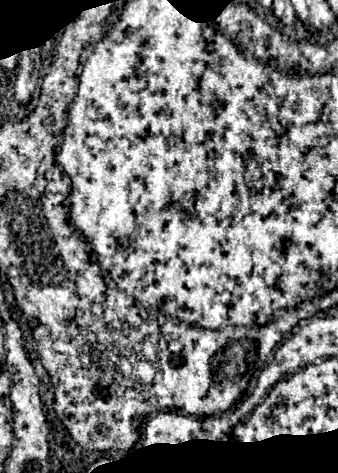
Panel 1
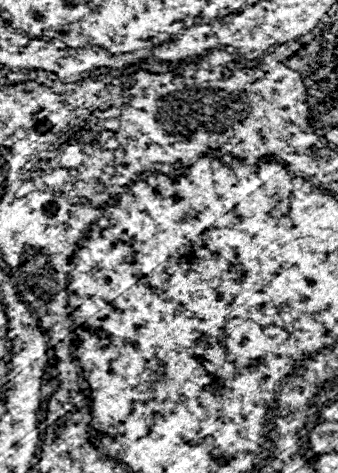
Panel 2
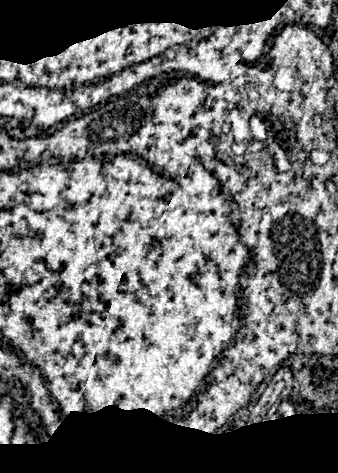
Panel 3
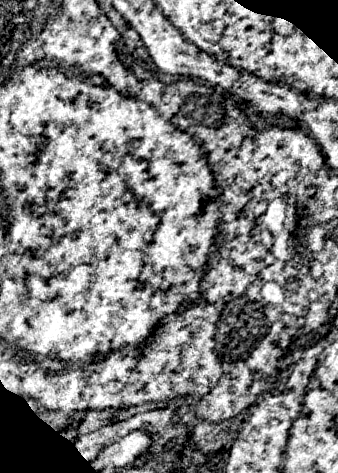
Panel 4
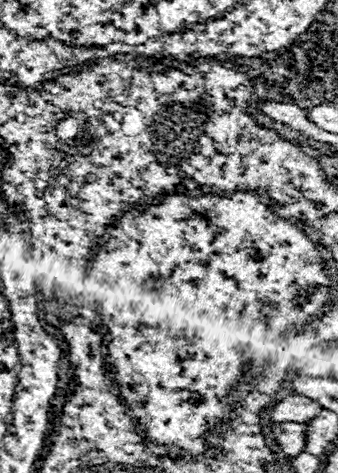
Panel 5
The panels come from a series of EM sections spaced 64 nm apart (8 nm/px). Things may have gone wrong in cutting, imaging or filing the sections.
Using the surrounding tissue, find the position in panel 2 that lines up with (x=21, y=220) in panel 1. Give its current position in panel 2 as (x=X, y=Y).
(x=227, y=99)

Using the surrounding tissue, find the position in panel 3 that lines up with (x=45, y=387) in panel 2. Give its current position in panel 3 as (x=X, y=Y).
(x=13, y=123)

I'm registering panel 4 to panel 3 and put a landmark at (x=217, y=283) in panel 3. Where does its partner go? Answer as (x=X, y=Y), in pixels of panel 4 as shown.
(x=160, y=308)

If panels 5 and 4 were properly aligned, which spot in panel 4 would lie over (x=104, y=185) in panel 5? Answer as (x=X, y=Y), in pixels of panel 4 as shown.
(x=245, y=227)

